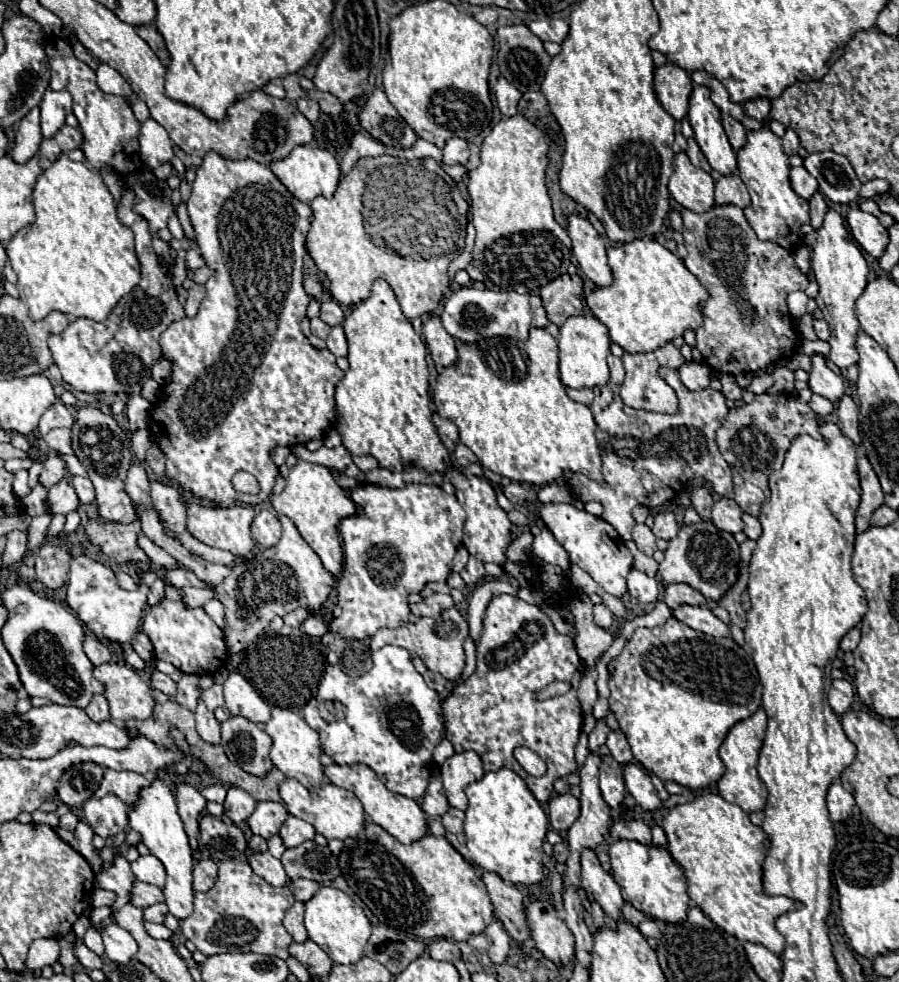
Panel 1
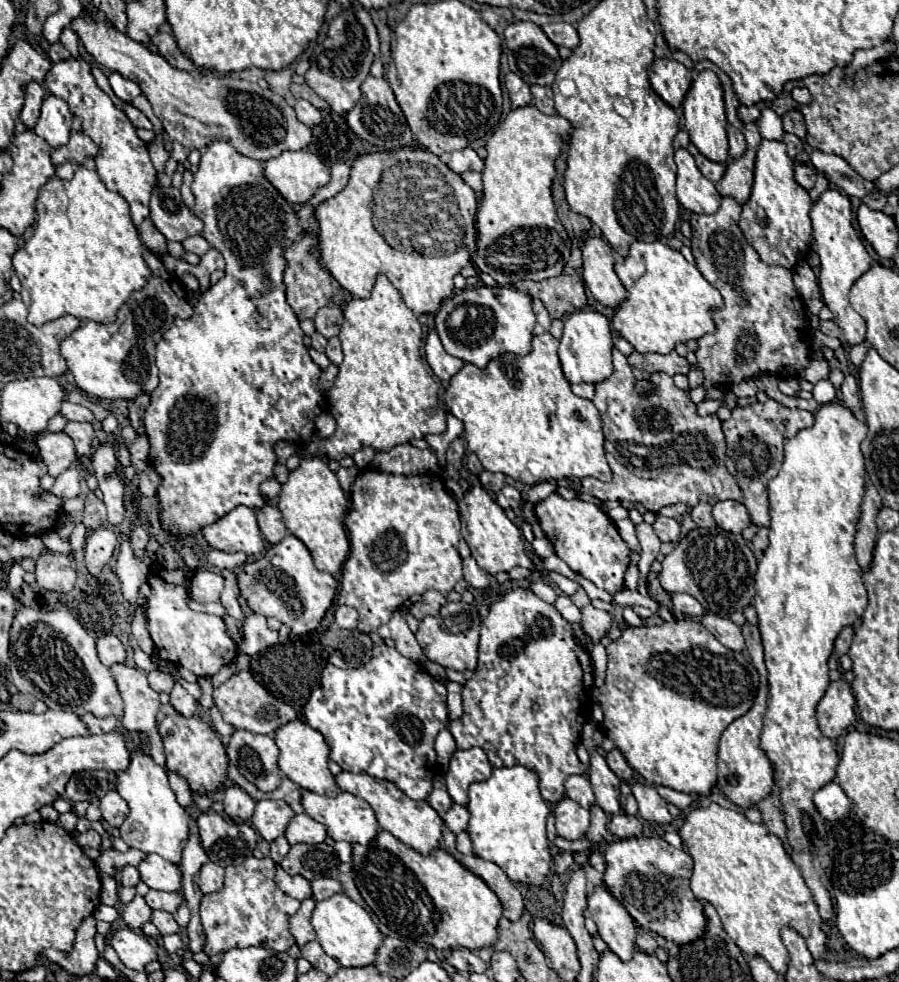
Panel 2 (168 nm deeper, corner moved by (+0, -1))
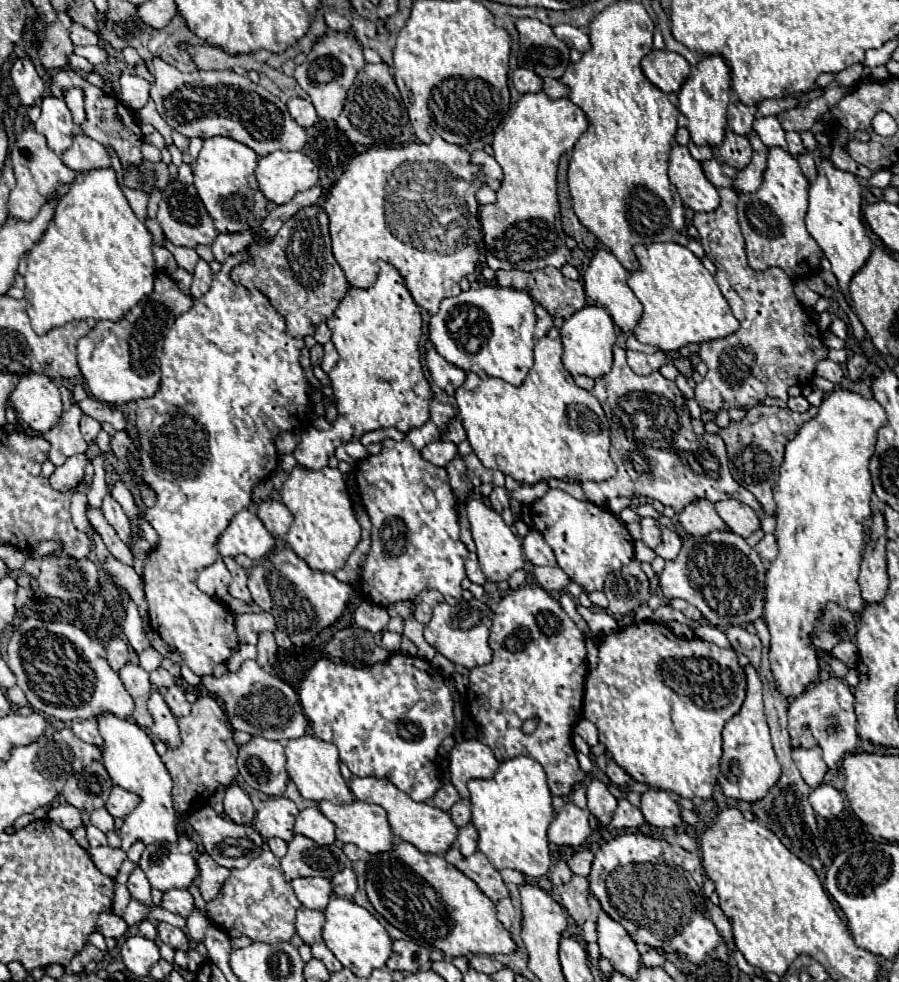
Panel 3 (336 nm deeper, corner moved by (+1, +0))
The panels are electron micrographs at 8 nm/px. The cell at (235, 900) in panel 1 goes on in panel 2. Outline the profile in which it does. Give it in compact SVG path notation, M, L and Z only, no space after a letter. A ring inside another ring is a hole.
M249 856L243 864L225 868L225 886L219 892L203 896L201 922L207 934L205 952L209 956L231 948L261 946L285 952L293 946L295 938L289 932L289 918L297 912L299 902L277 888L273 880L275 870L277 864L271 858Z

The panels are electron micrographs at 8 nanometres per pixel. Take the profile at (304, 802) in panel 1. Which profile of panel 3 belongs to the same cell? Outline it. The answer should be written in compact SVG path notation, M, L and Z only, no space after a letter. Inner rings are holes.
M354 799L352 803L346 805L334 805L330 801L320 801L318 809L322 811L322 815L326 819L330 819L336 827L336 839L340 839L342 843L354 843L356 847L368 851L368 853L382 853L392 849L392 831L386 819L386 811L380 805L368 805L364 801Z

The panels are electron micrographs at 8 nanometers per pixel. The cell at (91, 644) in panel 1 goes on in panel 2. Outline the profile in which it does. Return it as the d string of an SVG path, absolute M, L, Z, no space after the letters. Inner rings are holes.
M107 634L107 636L99 638L97 640L97 650L99 650L99 660L107 668L111 668L117 662L125 662L125 658L127 658L125 646L121 644L121 640L115 634Z

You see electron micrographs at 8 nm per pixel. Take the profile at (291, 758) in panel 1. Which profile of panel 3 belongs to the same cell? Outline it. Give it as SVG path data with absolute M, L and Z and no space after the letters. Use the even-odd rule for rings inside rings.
M302 735L298 739L286 741L286 771L290 779L296 783L300 795L312 801L332 801L332 803L350 803L352 791L338 769L338 749L332 743L316 739L316 735Z

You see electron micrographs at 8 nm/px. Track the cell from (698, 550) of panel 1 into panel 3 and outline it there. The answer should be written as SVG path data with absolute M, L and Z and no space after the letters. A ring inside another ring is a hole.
M712 531L704 537L686 537L680 555L674 561L666 561L666 567L660 575L660 587L666 599L686 599L702 611L702 615L716 627L726 625L746 625L762 617L764 611L764 563L758 553L736 533L732 531Z

